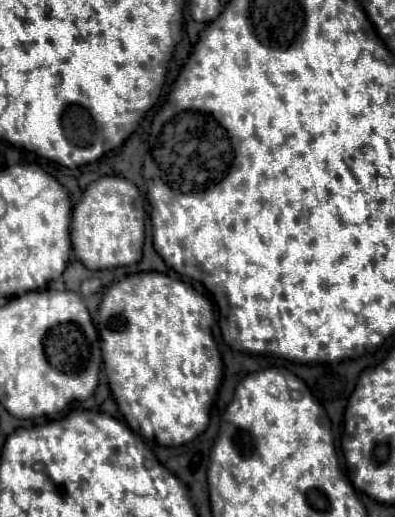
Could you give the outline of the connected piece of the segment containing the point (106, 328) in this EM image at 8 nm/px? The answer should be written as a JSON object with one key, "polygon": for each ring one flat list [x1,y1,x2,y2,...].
{"polygon":[[139,272,113,282,99,304,97,330,109,388,131,430,161,446,181,446,207,428,209,408,217,397,223,376,223,362,211,336,211,302,189,284,159,272]]}

